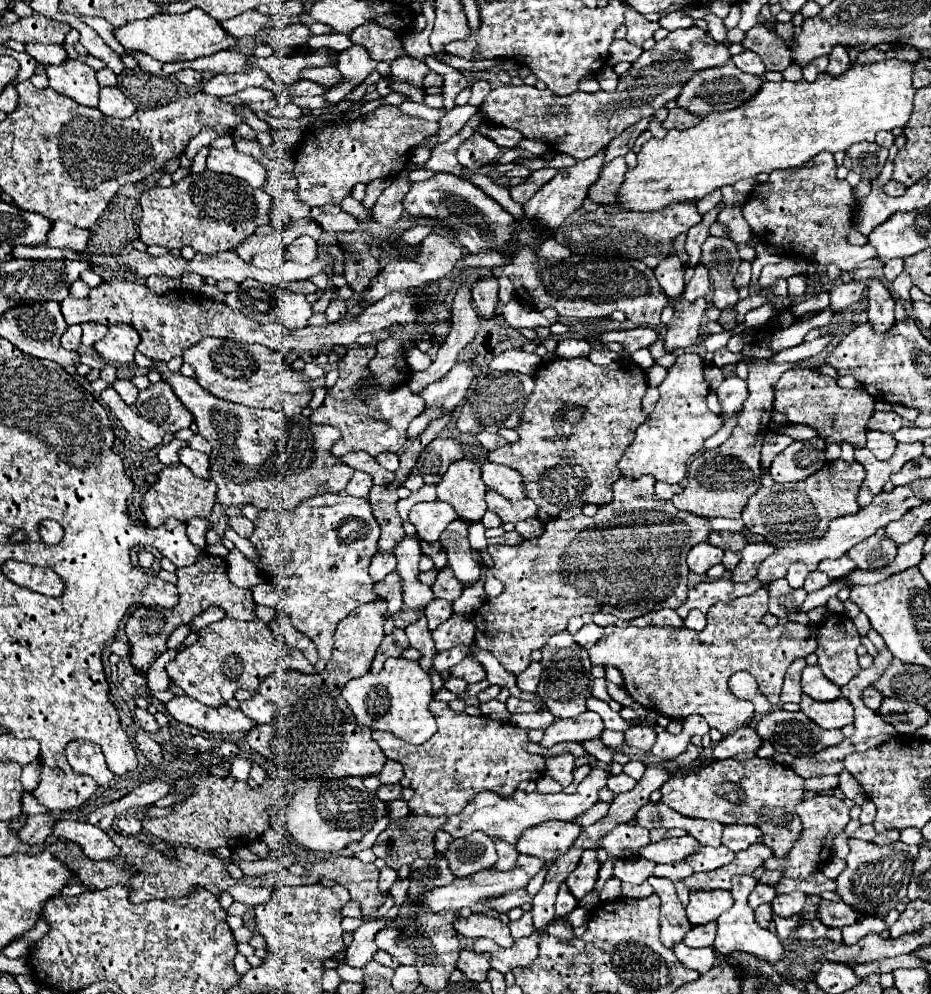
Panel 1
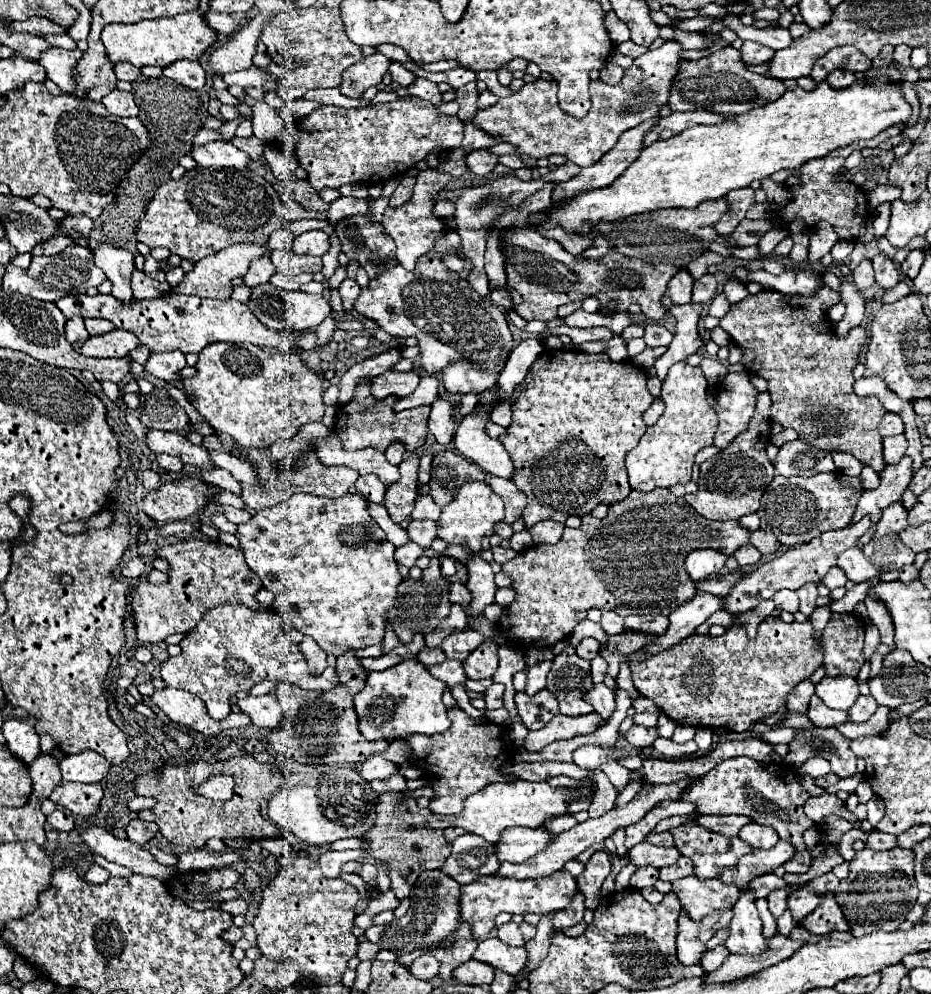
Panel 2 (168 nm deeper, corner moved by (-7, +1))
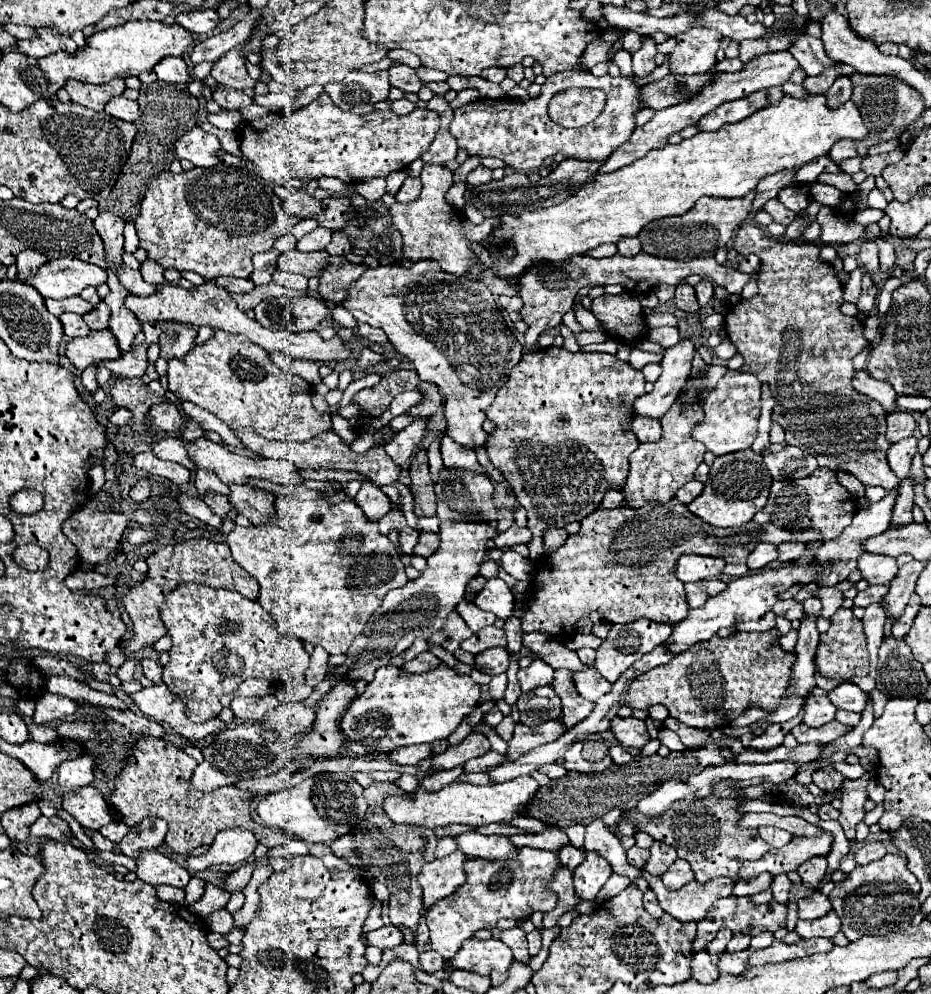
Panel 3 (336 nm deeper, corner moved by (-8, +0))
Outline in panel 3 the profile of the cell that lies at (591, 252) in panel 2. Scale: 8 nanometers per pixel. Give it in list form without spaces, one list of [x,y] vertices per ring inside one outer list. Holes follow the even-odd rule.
[[[640,238],[620,240],[618,252],[620,252],[622,256],[636,256],[636,254],[640,254],[640,252],[642,252],[642,242],[640,242]]]

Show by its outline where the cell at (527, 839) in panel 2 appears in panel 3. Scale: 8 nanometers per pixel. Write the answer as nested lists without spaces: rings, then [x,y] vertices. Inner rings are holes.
[[[464,832],[456,836],[456,846],[466,856],[484,860],[506,860],[516,852],[516,846],[506,836],[484,836],[478,832]]]

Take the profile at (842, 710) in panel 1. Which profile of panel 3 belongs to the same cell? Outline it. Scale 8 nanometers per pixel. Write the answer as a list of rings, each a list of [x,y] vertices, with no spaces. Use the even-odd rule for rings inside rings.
[[[810,696],[806,700],[806,708],[804,708],[804,714],[802,714],[802,722],[806,726],[818,728],[818,726],[824,726],[830,720],[834,720],[834,714],[836,714],[836,706],[828,700],[828,696],[824,696],[824,698]]]

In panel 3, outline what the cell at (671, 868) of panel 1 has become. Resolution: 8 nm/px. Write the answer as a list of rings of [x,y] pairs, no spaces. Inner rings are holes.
[[[676,860],[674,864],[672,864],[672,868],[668,868],[668,872],[662,876],[662,882],[664,882],[664,886],[668,888],[668,890],[678,890],[678,888],[682,888],[684,884],[688,884],[688,882],[692,882],[694,880],[694,872],[692,872],[692,868],[688,866],[688,862],[686,860]]]

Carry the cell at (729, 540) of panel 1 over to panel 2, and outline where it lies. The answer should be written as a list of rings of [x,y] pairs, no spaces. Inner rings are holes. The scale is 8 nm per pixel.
[[[753,531],[753,533],[749,533],[749,543],[755,545],[759,549],[759,553],[763,553],[763,555],[771,555],[779,547],[779,541],[769,531]]]

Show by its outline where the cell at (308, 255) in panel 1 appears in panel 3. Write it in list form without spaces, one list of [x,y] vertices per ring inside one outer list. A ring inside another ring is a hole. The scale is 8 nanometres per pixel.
[[[318,226],[310,234],[306,234],[302,240],[298,240],[298,250],[302,250],[302,252],[324,250],[330,244],[330,236],[332,236],[332,232],[328,232],[328,228]]]

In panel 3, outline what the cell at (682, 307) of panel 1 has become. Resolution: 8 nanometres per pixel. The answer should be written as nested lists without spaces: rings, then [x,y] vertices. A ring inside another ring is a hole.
[[[680,340],[680,344],[666,350],[662,364],[662,374],[654,382],[654,390],[650,394],[644,394],[634,402],[634,416],[654,418],[660,420],[676,396],[680,394],[680,388],[684,386],[686,378],[690,376],[692,368],[692,356],[694,356],[694,344],[690,340]]]

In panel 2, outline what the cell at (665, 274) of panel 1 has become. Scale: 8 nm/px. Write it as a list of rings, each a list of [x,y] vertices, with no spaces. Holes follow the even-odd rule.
[[[679,269],[675,279],[669,281],[669,287],[667,287],[667,295],[671,297],[671,301],[675,305],[683,305],[683,303],[689,303],[691,301],[691,289],[693,289],[693,277],[687,269]]]

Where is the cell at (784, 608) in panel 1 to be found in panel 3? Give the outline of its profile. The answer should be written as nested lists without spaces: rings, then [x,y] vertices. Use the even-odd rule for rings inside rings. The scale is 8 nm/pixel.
[[[780,600],[780,602],[774,604],[772,612],[774,612],[776,616],[782,616],[782,618],[790,620],[790,622],[796,622],[796,620],[800,620],[800,618],[804,616],[802,604],[796,602],[796,600]]]

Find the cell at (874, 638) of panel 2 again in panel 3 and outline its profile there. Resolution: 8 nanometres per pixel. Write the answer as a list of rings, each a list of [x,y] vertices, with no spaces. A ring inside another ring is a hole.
[[[870,604],[866,608],[866,616],[862,618],[870,661],[869,676],[872,678],[877,676],[878,652],[884,637],[885,621],[886,614],[880,604]]]

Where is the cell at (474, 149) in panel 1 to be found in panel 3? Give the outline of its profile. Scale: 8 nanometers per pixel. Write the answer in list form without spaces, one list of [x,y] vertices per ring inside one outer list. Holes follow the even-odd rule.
[[[478,166],[476,170],[472,170],[472,172],[466,176],[466,184],[468,184],[470,188],[478,188],[480,184],[486,184],[486,182],[490,182],[490,180],[492,180],[492,170],[482,168],[482,166]]]

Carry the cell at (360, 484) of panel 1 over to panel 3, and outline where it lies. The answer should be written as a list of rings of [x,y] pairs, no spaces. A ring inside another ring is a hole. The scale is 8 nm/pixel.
[[[364,482],[364,484],[362,484],[362,490],[356,494],[354,502],[362,508],[366,520],[370,520],[370,522],[378,522],[378,520],[384,518],[384,516],[390,512],[390,508],[392,508],[388,496],[386,496],[378,486],[374,486],[374,484],[370,484],[370,482]]]

